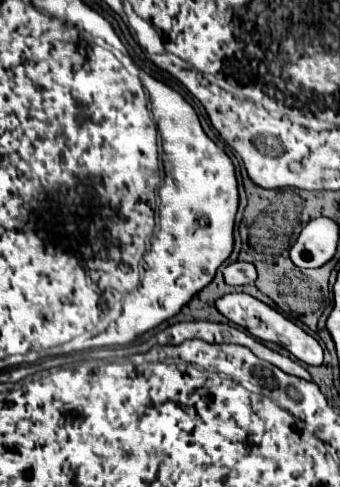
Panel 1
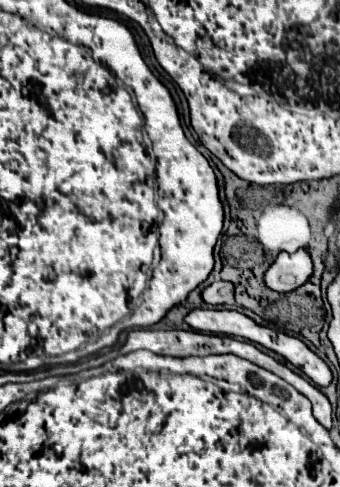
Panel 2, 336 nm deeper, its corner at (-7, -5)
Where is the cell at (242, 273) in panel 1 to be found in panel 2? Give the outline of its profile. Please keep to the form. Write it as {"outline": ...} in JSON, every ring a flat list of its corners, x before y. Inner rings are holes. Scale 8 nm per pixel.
{"outline":[[218,280,202,290,202,300,210,306,234,306,234,286,230,282]]}

